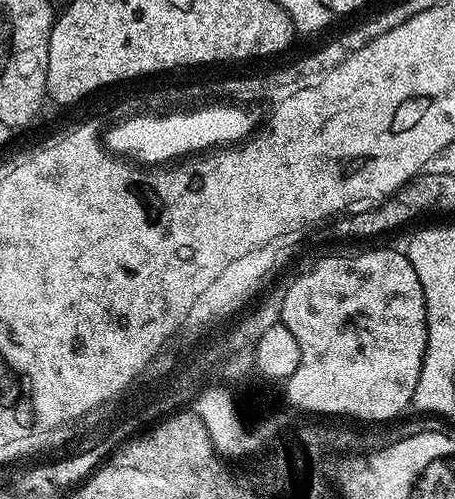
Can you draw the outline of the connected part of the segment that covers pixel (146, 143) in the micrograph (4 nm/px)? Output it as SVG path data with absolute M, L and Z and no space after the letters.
M216 108L183 115L183 117L169 117L169 119L139 119L123 125L119 131L111 131L111 145L121 151L131 151L143 159L175 158L175 153L182 156L195 151L207 151L220 147L225 139L240 138L255 131L257 111L238 108Z

